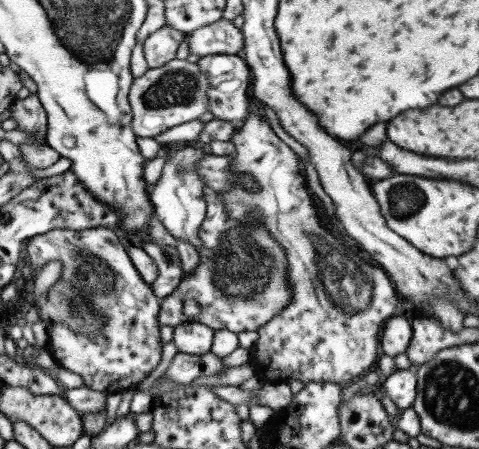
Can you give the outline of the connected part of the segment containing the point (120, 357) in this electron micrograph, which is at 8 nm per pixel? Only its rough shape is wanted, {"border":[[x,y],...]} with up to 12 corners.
{"border":[[107,227],[28,239],[98,319],[47,324],[56,364],[106,394],[160,361],[160,300]]}

